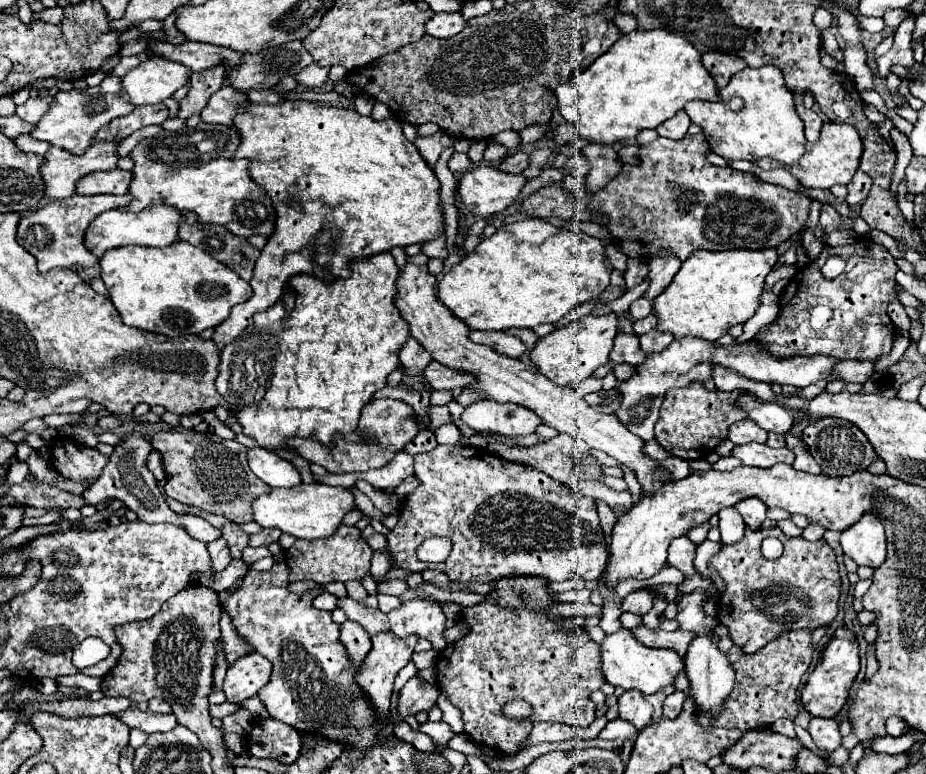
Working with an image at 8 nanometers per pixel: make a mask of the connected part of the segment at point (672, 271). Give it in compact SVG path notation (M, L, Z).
M658 254L656 258L650 258L650 262L648 262L650 286L644 296L654 300L672 282L672 278L680 270L680 266L682 266L682 262L674 254Z

